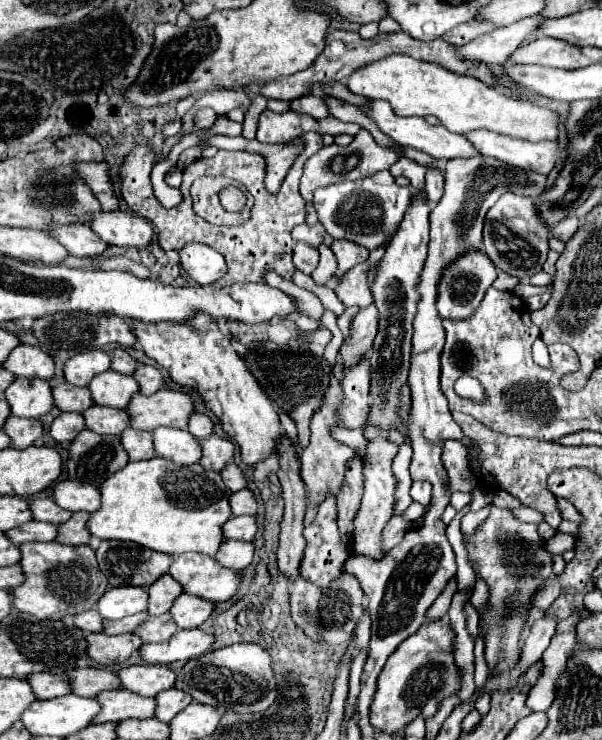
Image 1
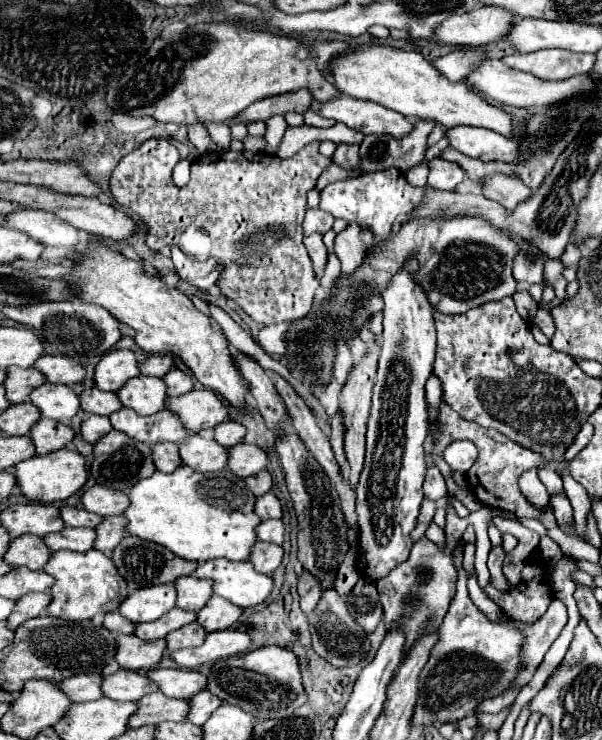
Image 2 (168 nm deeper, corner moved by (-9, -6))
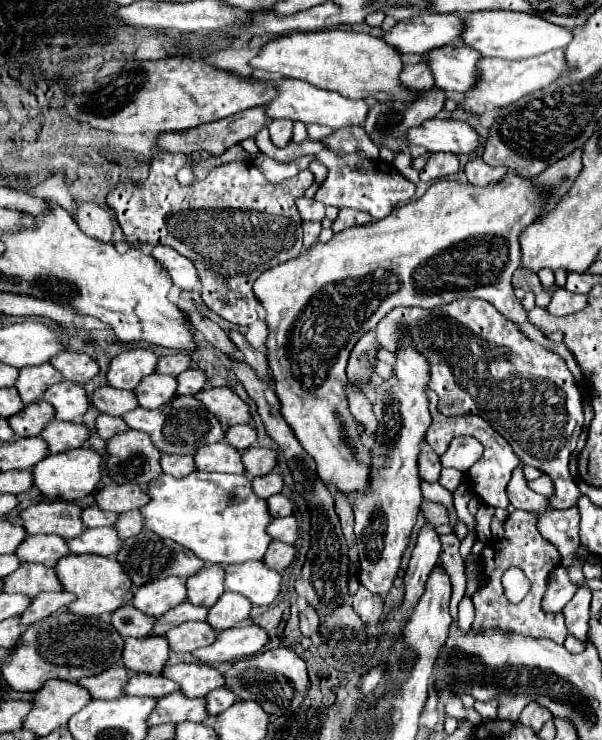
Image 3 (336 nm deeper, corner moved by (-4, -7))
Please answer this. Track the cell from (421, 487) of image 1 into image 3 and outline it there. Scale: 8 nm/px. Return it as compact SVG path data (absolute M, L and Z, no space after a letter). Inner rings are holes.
M422 443L422 451L418 455L418 471L420 471L420 477L430 483L438 481L440 471L442 471L438 455L434 455L434 451L426 443Z

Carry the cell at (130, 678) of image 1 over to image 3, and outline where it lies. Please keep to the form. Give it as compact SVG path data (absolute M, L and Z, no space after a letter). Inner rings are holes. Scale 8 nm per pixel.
M178 663L166 667L162 675L176 681L182 689L188 689L182 691L188 697L206 697L210 691L226 685L224 675L206 663Z

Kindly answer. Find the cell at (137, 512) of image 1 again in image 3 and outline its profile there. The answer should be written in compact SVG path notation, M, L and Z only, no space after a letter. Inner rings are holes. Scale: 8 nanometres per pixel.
M190 473L184 479L160 475L148 485L152 501L140 509L146 529L160 537L174 539L194 551L206 563L232 565L250 559L264 559L272 543L266 533L272 521L266 501L252 491L252 477L222 473Z

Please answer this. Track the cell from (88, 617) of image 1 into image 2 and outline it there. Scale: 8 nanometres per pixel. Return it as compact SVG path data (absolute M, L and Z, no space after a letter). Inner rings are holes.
M109 612L109 614L105 614L103 626L105 626L107 630L111 630L113 634L133 634L133 630L135 630L135 626L133 626L127 618L123 618L119 612Z

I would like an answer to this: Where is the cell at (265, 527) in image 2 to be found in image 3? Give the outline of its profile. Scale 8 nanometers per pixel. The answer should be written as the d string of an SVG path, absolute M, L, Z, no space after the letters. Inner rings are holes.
M294 515L274 519L268 527L268 533L272 535L272 539L284 541L284 543L294 543L298 539L298 521L296 521Z

